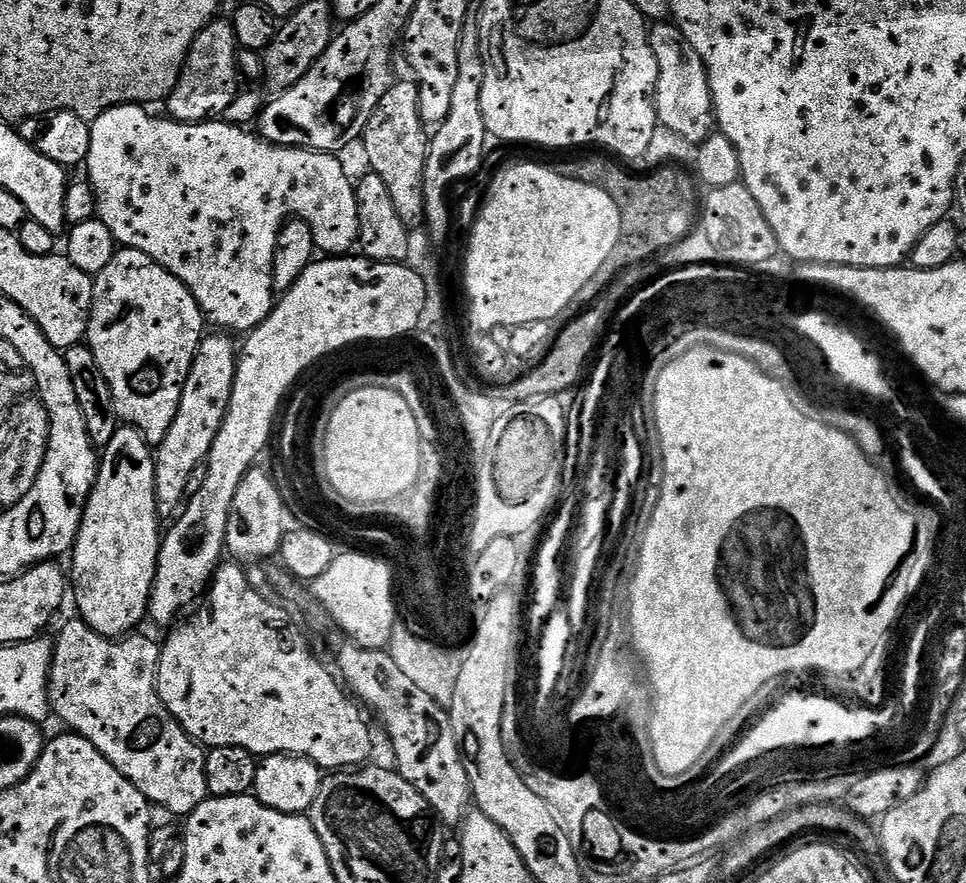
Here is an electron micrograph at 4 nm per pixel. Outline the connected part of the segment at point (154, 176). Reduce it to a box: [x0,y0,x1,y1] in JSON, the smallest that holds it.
[86,104,358,334]

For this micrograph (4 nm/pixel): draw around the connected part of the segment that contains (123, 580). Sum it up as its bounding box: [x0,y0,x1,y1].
[70,426,162,638]

